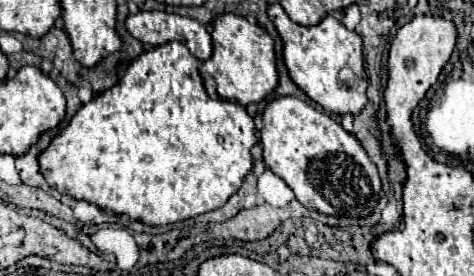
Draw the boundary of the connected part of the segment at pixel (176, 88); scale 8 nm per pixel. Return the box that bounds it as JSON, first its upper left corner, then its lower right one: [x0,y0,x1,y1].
[39,43,259,225]

